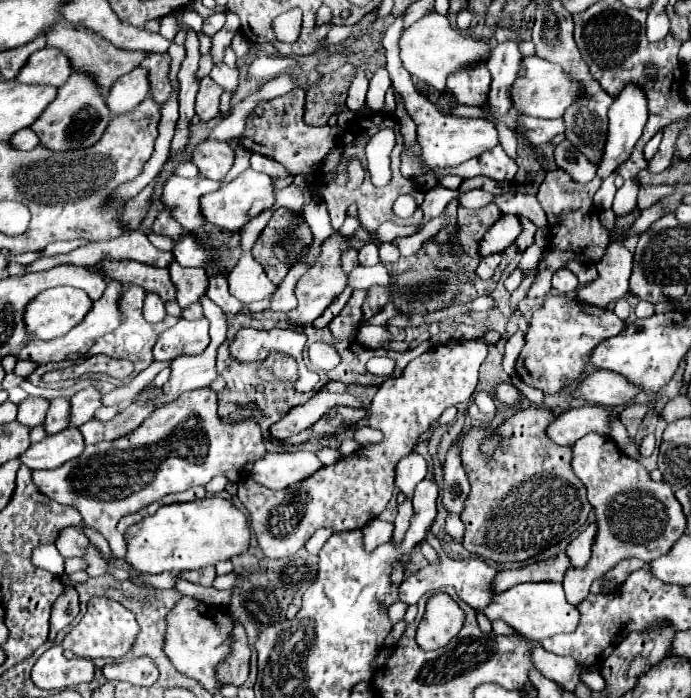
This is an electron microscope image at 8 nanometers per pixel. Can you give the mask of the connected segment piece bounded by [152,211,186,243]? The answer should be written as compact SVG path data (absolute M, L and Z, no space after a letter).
M162 211L162 213L156 217L156 221L154 221L154 225L152 225L152 231L170 237L174 243L178 243L178 241L182 239L182 235L186 233L182 227L178 227L178 223L174 223L174 219L170 219L170 215L166 215L166 211Z

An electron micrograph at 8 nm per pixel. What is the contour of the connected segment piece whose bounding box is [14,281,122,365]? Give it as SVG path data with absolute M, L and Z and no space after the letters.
M110 281L104 295L92 303L92 309L88 311L86 319L82 319L82 323L78 323L78 327L74 327L72 331L68 331L64 337L58 337L58 339L50 339L50 341L30 341L28 345L24 345L14 357L18 361L32 361L36 365L46 365L46 363L52 363L52 361L76 361L80 359L82 355L88 353L88 349L94 345L94 341L98 337L102 337L104 333L110 333L114 331L114 327L118 327L120 323L120 315L118 315L118 299L120 299L120 293L122 293L122 285L118 281Z

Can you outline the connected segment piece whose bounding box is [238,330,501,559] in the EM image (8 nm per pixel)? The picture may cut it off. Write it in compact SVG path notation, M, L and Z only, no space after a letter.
M490 330L478 339L450 339L438 343L414 359L402 377L386 379L374 395L368 419L368 425L380 429L384 439L376 445L364 445L356 457L344 457L334 465L322 467L310 479L286 491L270 491L254 479L240 481L238 499L250 513L250 527L264 555L272 559L292 557L318 527L346 531L364 527L370 519L376 519L394 495L396 463L412 453L418 437L440 419L448 405L458 405L472 397L488 346L500 338L500 333Z

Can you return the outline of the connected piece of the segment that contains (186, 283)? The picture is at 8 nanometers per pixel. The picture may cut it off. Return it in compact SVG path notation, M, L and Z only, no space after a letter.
M176 261L170 263L172 281L178 287L178 305L184 309L196 303L208 289L208 275L202 267L182 267Z

